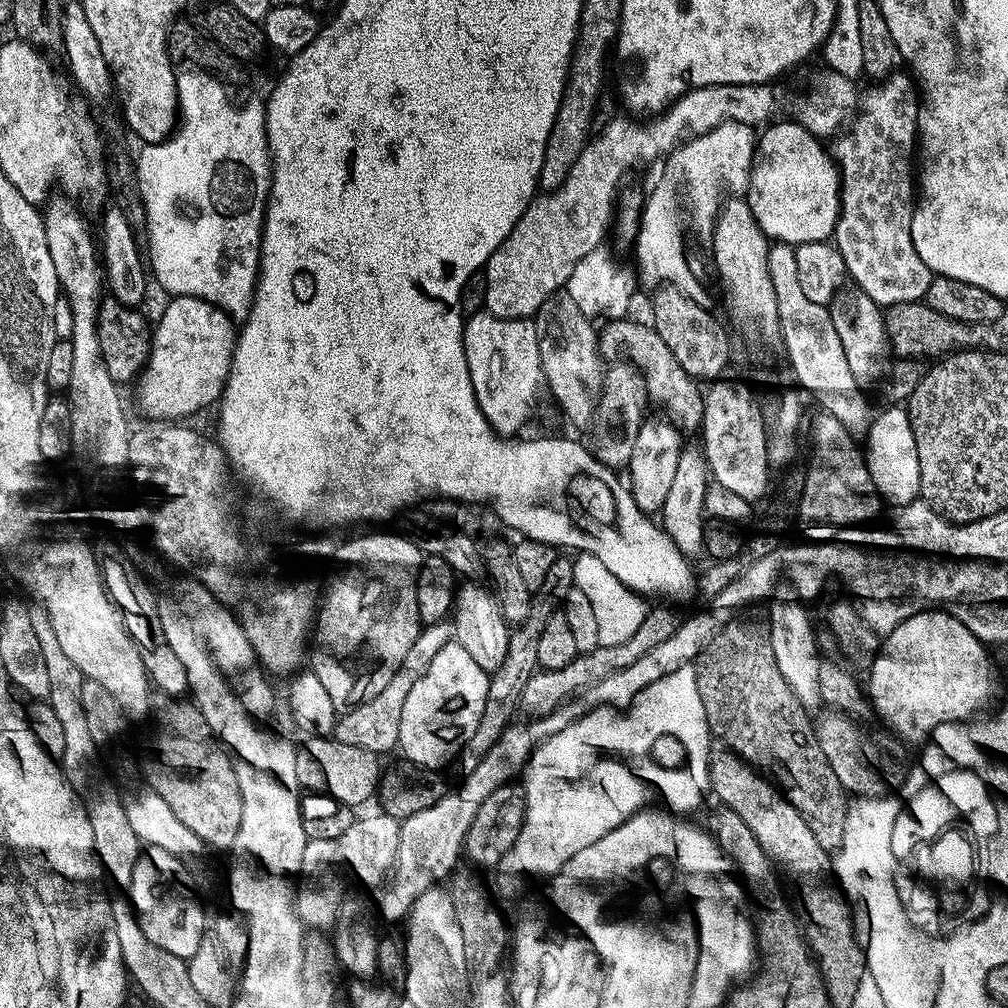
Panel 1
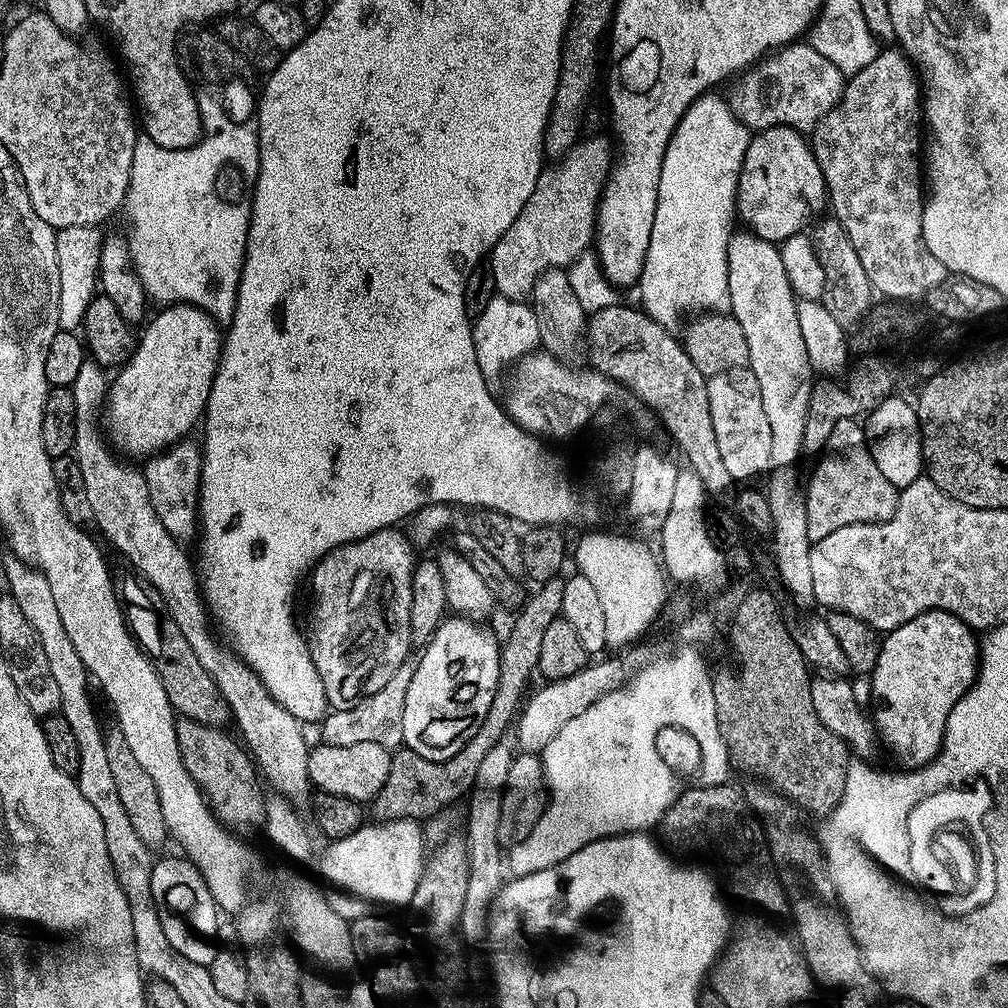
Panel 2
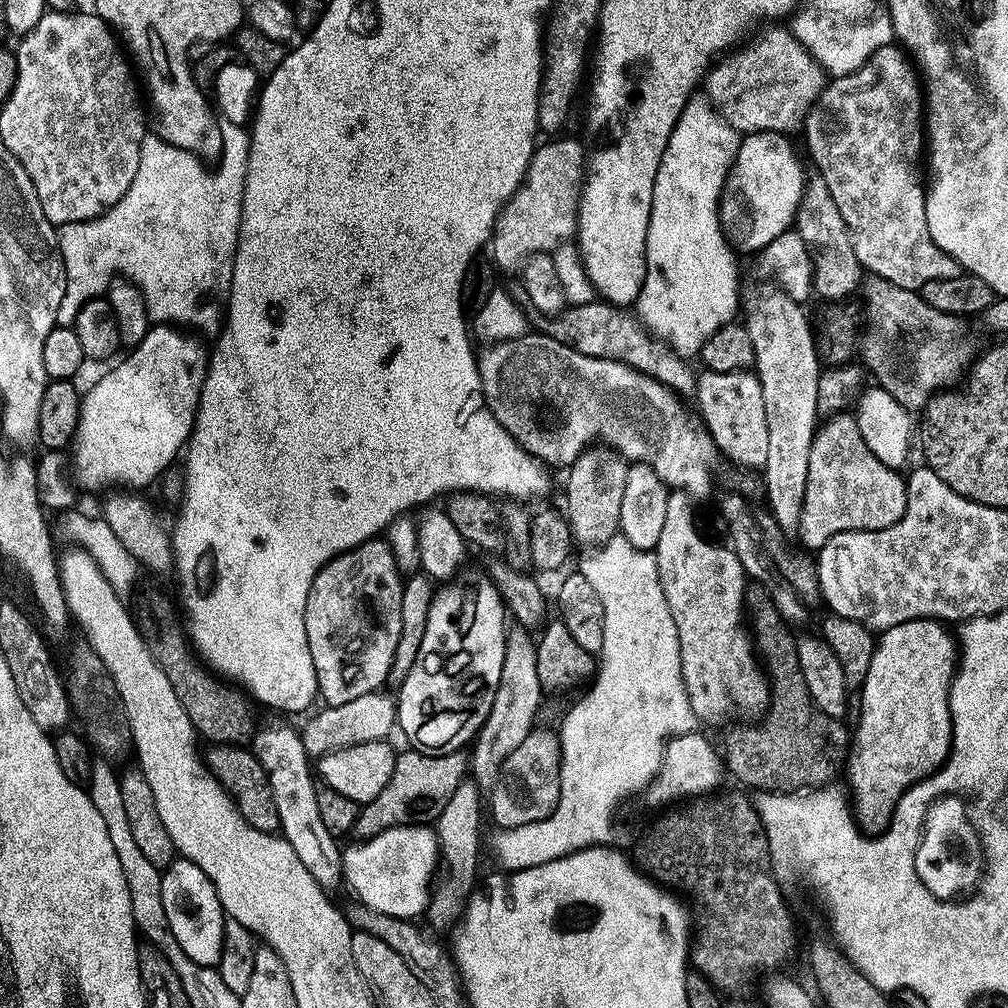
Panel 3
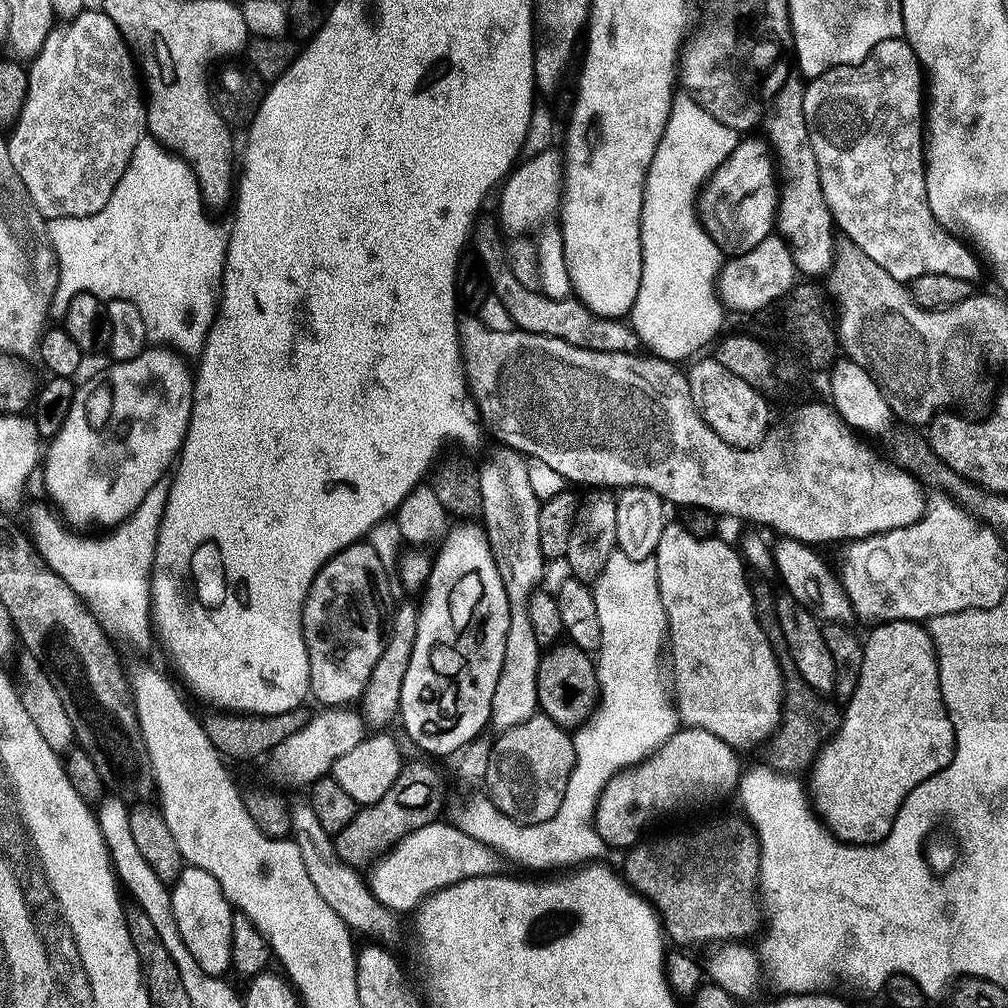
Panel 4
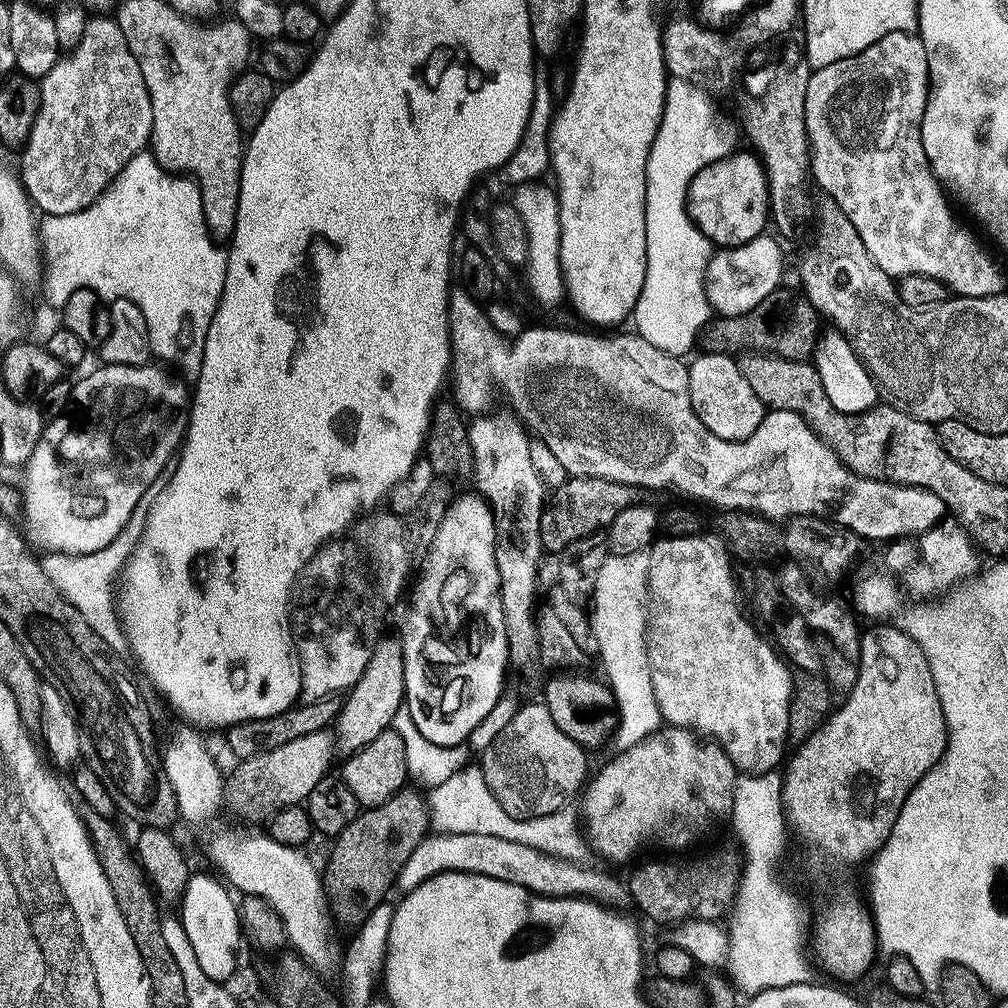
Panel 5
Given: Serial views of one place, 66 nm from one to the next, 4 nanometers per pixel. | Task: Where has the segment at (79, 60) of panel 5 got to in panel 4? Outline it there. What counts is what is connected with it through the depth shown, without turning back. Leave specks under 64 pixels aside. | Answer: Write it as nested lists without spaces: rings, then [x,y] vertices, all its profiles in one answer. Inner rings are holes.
[[[85,10],[78,13],[72,20],[57,23],[52,27],[50,34],[46,34],[46,42],[42,50],[37,56],[32,57],[27,69],[26,100],[20,111],[20,117],[16,119],[6,136],[10,162],[14,162],[14,170],[18,170],[18,178],[22,178],[22,186],[26,186],[34,206],[44,215],[45,221],[54,218],[86,218],[90,214],[98,214],[98,210],[102,210],[102,206],[110,202],[110,194],[114,194],[134,154],[134,146],[141,144],[146,136],[146,96],[142,91],[142,80],[138,75],[138,65],[132,50],[118,30],[118,26],[110,22],[110,18],[103,10],[96,10],[96,12]]]

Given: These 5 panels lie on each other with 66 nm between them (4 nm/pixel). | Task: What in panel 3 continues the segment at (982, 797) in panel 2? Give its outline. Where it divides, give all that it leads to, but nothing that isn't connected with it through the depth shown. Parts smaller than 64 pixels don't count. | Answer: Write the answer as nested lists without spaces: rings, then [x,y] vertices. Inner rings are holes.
[[[947,796],[936,800],[925,812],[924,816],[924,838],[921,840],[918,849],[918,878],[922,884],[939,900],[955,899],[962,893],[975,889],[980,875],[983,872],[983,856],[980,847],[973,839],[964,836],[960,840],[962,850],[955,852],[952,848],[947,848],[944,844],[936,844],[932,836],[947,836],[954,838],[958,830],[966,830],[966,808],[965,801],[961,797]],[[966,890],[965,892],[962,892]]]

